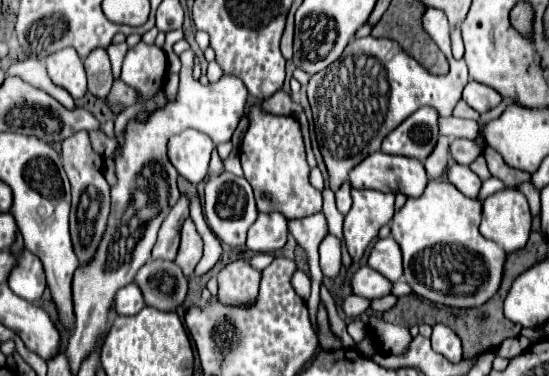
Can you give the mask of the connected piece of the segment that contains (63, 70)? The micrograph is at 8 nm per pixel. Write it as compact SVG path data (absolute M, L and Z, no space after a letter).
M64 48L64 50L58 50L56 54L50 54L46 58L46 68L52 82L72 92L76 100L88 92L86 72L74 48Z

